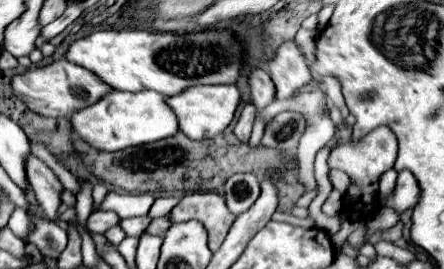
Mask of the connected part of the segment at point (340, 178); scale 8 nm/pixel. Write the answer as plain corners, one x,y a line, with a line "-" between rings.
330,169
330,171
328,171
328,179
330,179
330,183
334,185
334,189
338,189
340,193
344,193
344,191
348,189
348,183
350,183
350,179
348,179
348,175
346,175
344,171

